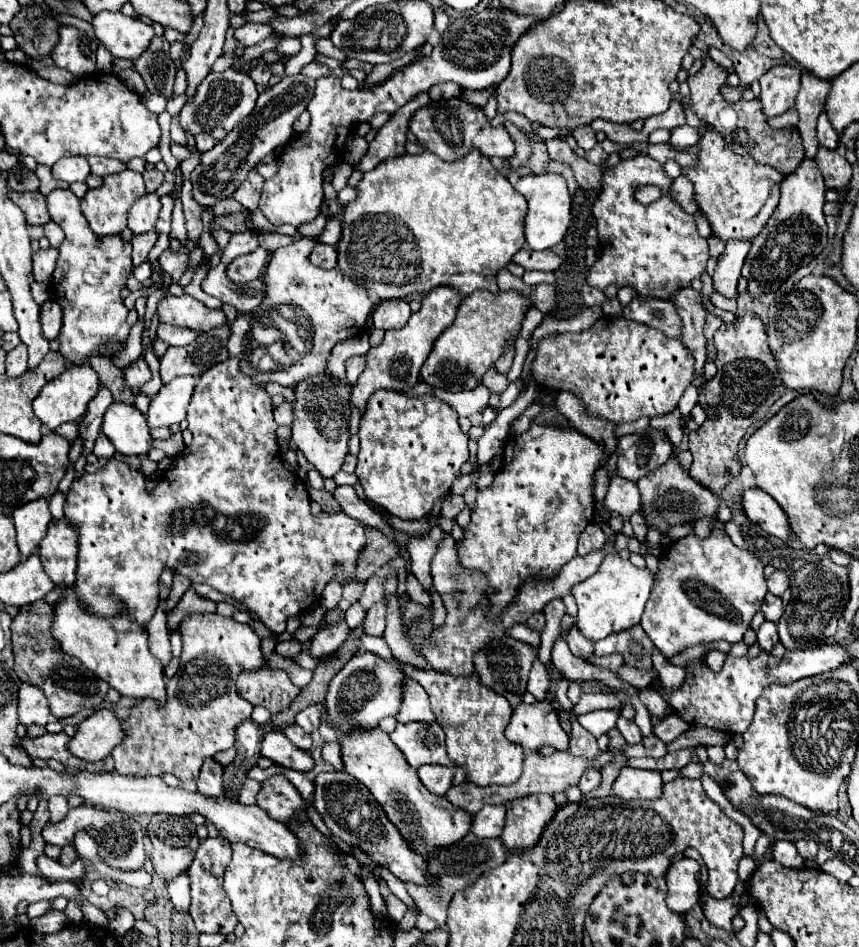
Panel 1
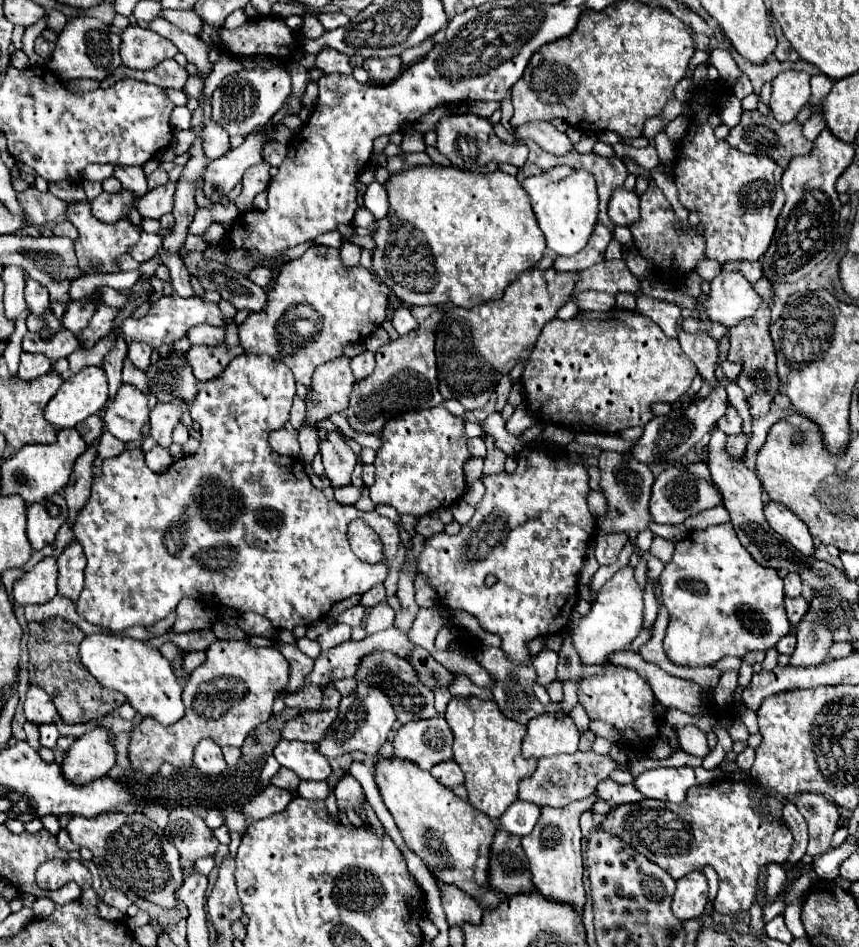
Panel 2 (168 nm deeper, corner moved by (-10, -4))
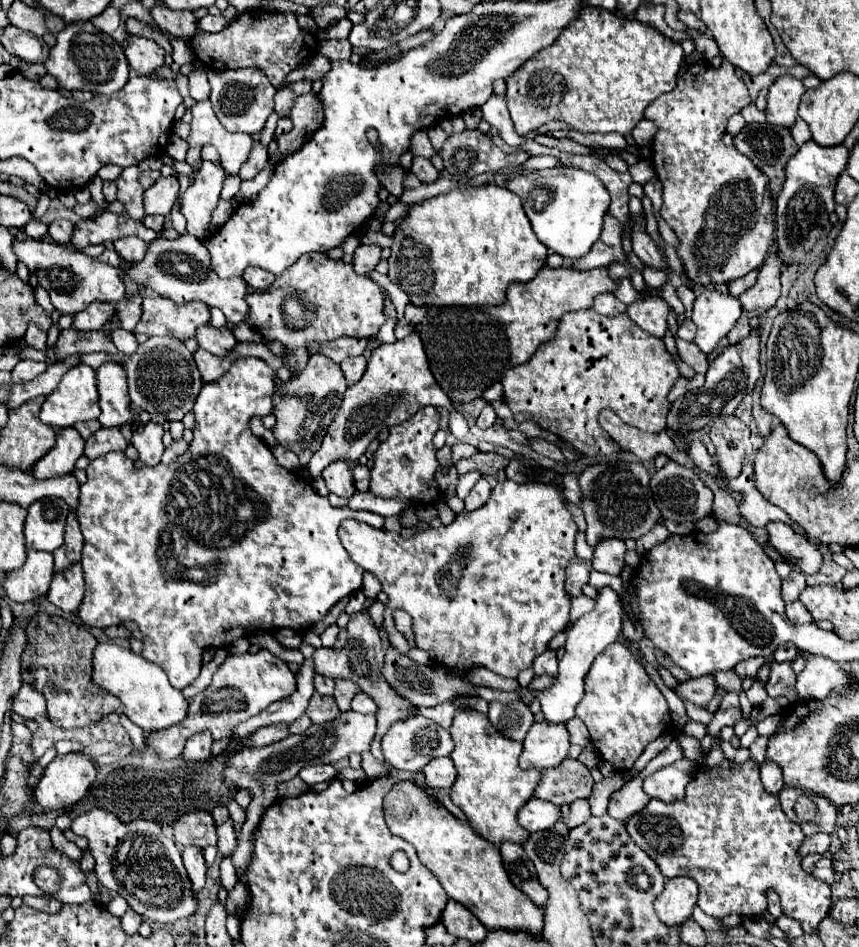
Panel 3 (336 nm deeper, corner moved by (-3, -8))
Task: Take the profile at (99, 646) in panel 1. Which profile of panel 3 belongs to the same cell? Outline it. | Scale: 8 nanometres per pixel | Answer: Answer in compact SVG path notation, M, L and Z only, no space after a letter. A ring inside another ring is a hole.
M98 643L98 647L94 649L92 663L94 683L98 683L108 693L116 695L122 701L122 711L126 713L126 717L146 733L170 729L186 717L188 701L184 699L182 691L170 685L166 673L156 663L150 663L116 643Z

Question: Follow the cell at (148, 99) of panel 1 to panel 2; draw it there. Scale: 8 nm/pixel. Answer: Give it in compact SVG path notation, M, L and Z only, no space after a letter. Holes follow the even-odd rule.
M175 107L171 113L171 125L175 129L189 129L191 125L191 111L187 107Z

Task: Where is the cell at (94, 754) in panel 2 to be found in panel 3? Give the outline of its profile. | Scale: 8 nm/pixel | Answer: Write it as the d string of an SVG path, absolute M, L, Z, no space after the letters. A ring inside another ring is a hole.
M82 753L56 757L34 787L34 799L42 811L66 809L78 803L96 777L96 765Z

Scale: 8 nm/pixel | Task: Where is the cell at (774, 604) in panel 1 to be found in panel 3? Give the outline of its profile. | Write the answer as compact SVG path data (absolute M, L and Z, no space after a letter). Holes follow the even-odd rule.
M800 601L786 605L786 615L792 623L812 623L812 615L806 611L806 607Z

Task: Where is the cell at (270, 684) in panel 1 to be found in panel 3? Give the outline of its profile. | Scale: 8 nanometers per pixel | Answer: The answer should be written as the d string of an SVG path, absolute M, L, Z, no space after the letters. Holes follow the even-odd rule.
M314 693L310 699L306 715L312 719L312 723L326 723L326 721L338 719L338 715L342 715L342 711L338 709L334 697Z

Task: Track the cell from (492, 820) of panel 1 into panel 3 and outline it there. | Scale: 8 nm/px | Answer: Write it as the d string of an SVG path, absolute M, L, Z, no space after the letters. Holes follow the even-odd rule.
M532 797L520 809L518 823L522 823L522 827L528 829L530 833L536 833L536 831L544 831L546 827L554 827L554 823L558 821L558 815L560 815L560 807L554 807L544 799Z

